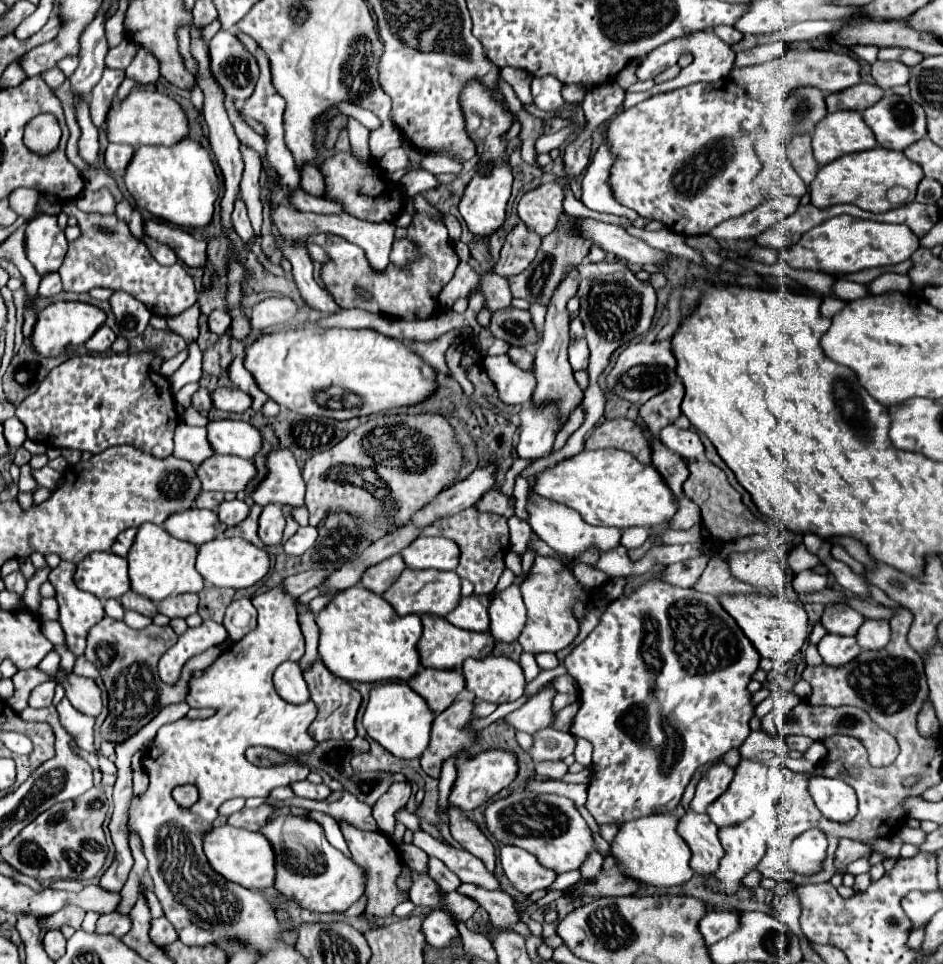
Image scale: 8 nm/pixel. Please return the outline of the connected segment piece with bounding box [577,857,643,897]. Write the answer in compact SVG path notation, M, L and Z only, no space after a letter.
M607 857L603 863L603 871L597 877L593 887L585 887L585 891L577 891L577 895L591 895L591 897L605 897L605 895L633 895L643 887L637 879L627 877L623 871L617 869L617 859Z

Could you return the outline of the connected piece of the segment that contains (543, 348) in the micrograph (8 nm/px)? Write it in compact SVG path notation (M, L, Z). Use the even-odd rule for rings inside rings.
M573 269L567 277L565 283L561 283L561 287L557 287L557 295L553 295L553 303L547 309L547 317L545 317L545 331L543 331L543 341L537 347L535 353L535 377L537 377L537 389L533 393L533 401L557 401L559 403L559 411L563 421L567 421L567 417L571 415L571 411L581 403L583 393L579 389L579 385L573 379L573 369L567 361L567 345L569 345L569 313L565 309L567 301L575 295L579 285L579 273L577 269Z

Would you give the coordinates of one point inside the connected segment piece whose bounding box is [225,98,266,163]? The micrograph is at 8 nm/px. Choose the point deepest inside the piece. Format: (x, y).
(247, 135)

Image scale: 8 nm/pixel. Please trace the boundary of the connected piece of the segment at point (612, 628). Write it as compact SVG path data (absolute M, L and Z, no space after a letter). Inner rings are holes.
M649 579L641 583L631 595L621 595L609 607L603 611L599 625L587 635L587 639L575 647L567 657L565 657L565 667L569 675L579 683L581 689L581 709L577 711L569 731L575 737L583 737L593 745L593 779L589 783L589 797L585 803L585 809L593 815L597 825L623 825L625 821L651 815L651 813L661 813L661 811L673 811L677 803L683 797L683 791L687 783L691 781L693 773L707 765L717 761L723 753L727 753L733 747L739 747L747 735L749 735L749 719L753 717L755 707L749 701L749 691L747 683L751 681L751 675L759 667L759 657L757 651L753 651L753 645L749 639L745 639L745 633L737 627L735 619L723 611L719 599L715 595L707 595L695 589L683 589L677 585L671 585L663 579Z

